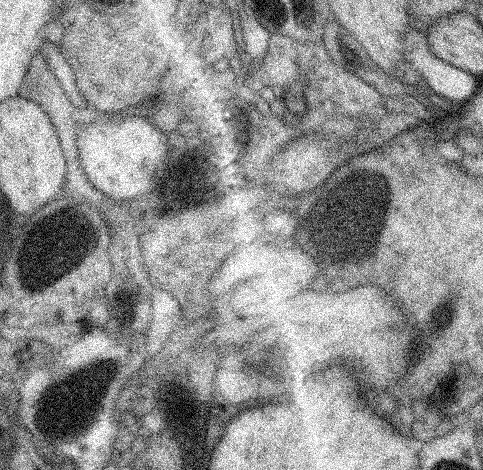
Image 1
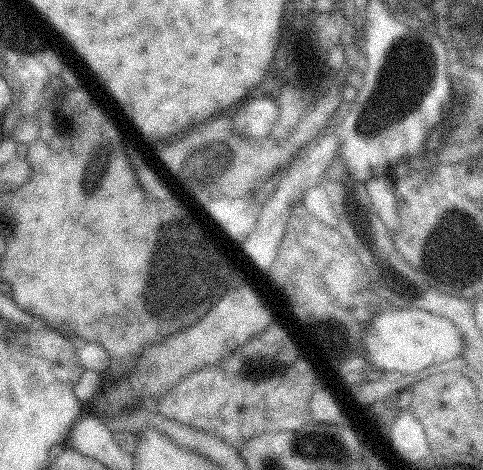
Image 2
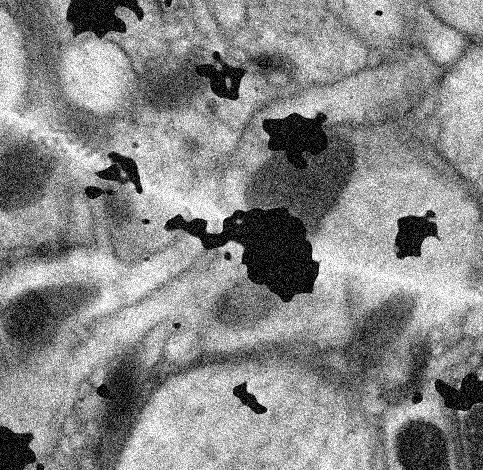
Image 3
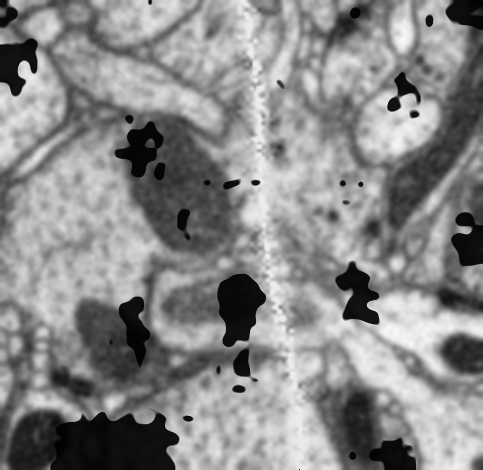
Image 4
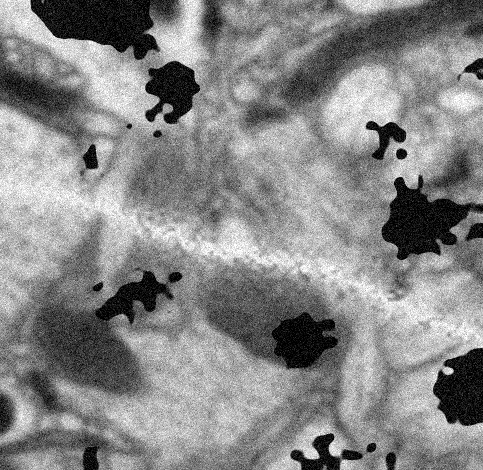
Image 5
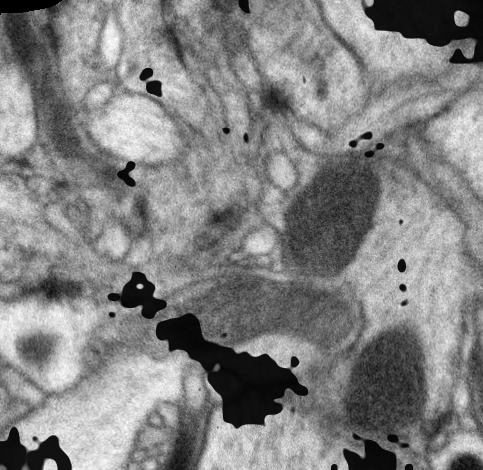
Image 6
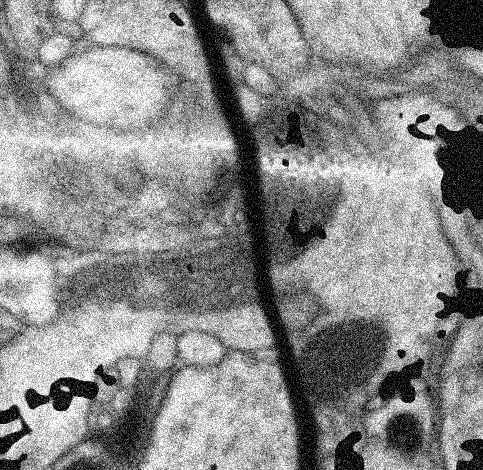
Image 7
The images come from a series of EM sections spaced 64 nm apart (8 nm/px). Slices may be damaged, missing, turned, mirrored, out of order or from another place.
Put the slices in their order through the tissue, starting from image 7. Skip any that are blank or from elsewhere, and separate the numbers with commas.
7, 6, 5, 4, 3, 2, 1

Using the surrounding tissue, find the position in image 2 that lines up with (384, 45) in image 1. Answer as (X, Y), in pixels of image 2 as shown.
(160, 464)

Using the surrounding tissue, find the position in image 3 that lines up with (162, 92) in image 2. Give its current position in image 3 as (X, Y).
(262, 396)

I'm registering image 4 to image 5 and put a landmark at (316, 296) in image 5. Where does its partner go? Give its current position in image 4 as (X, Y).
(215, 162)

